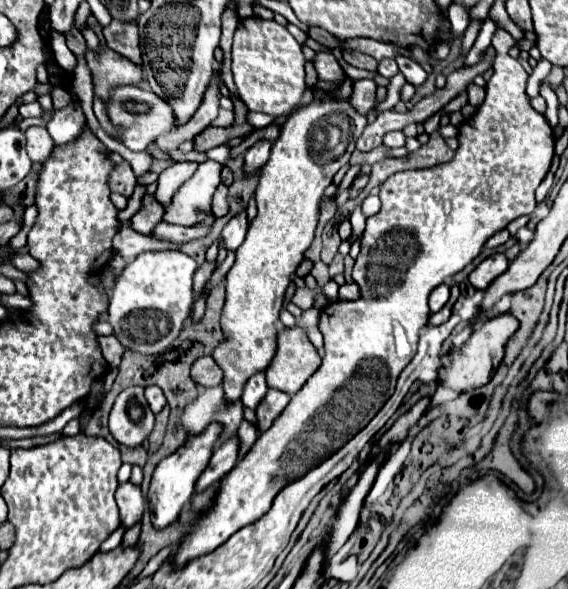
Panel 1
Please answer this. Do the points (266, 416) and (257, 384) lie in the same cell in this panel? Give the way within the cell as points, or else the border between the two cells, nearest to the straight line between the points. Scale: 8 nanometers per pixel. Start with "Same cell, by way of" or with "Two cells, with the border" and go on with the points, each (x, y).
Two cells, with the border (255, 411), (258, 409), (259, 403), (263, 402), (263, 397), (266, 397), (269, 388)

